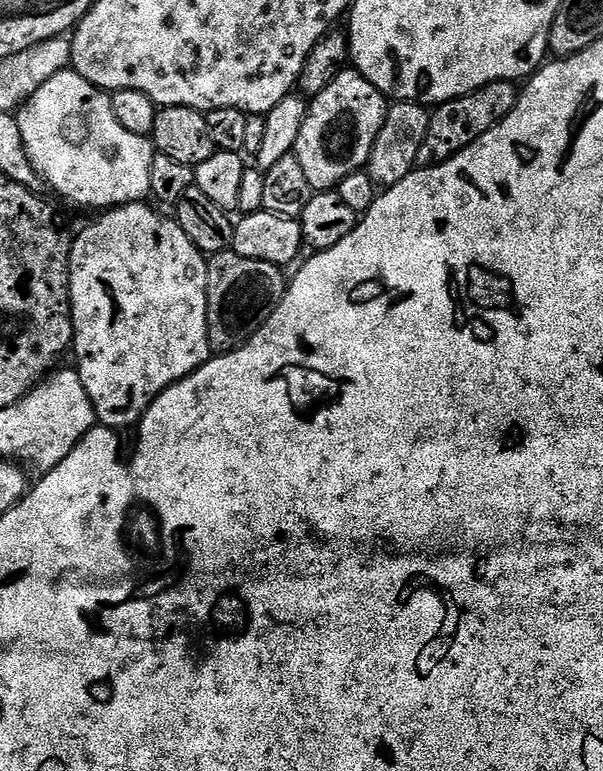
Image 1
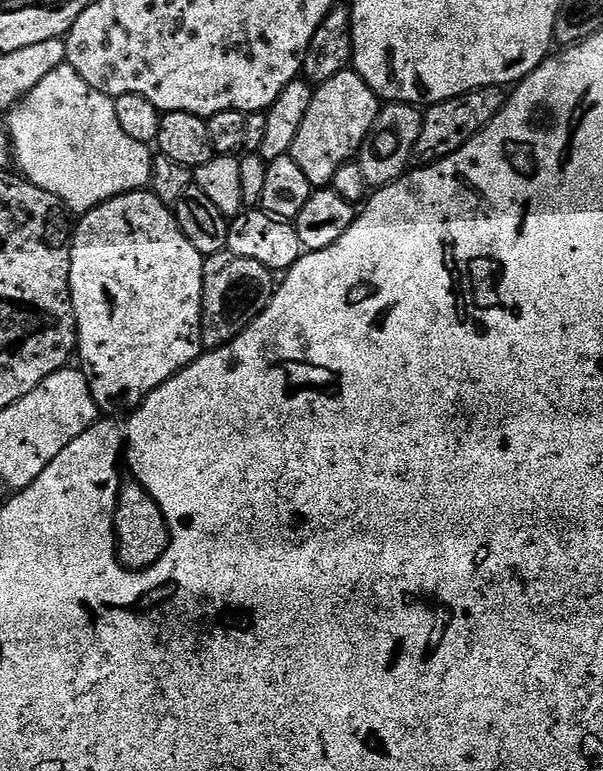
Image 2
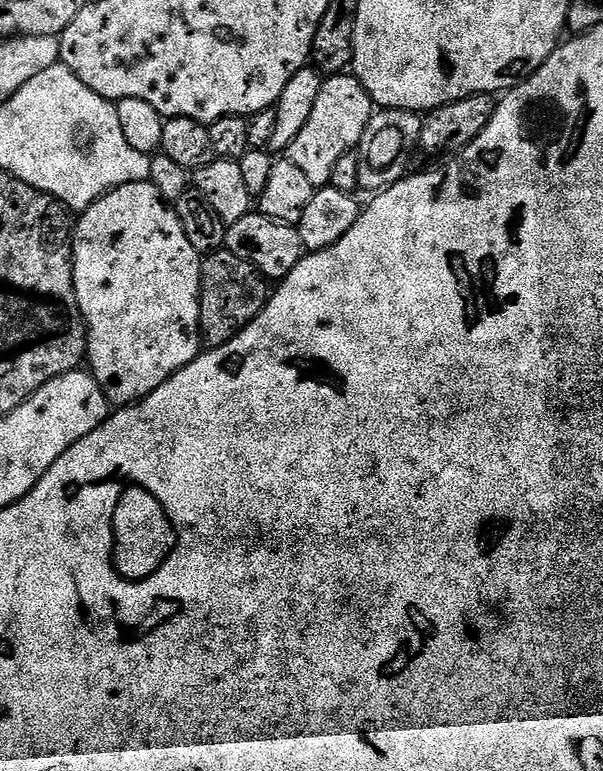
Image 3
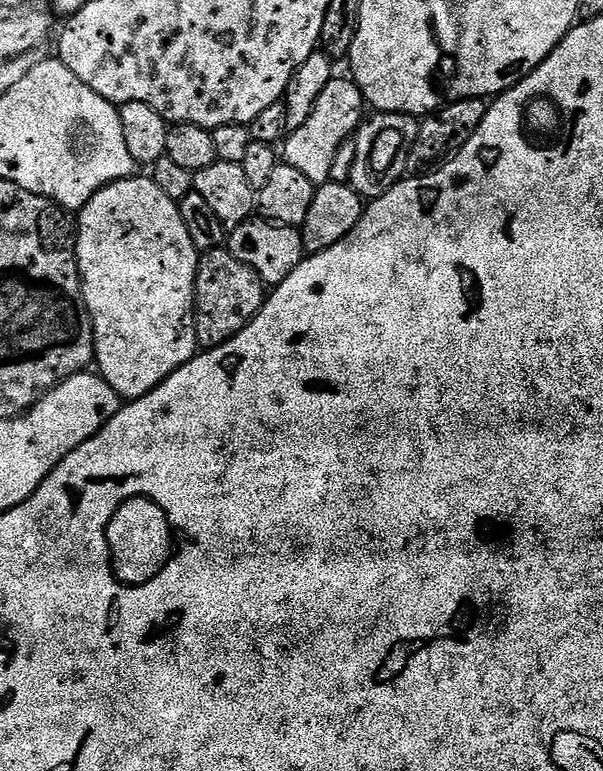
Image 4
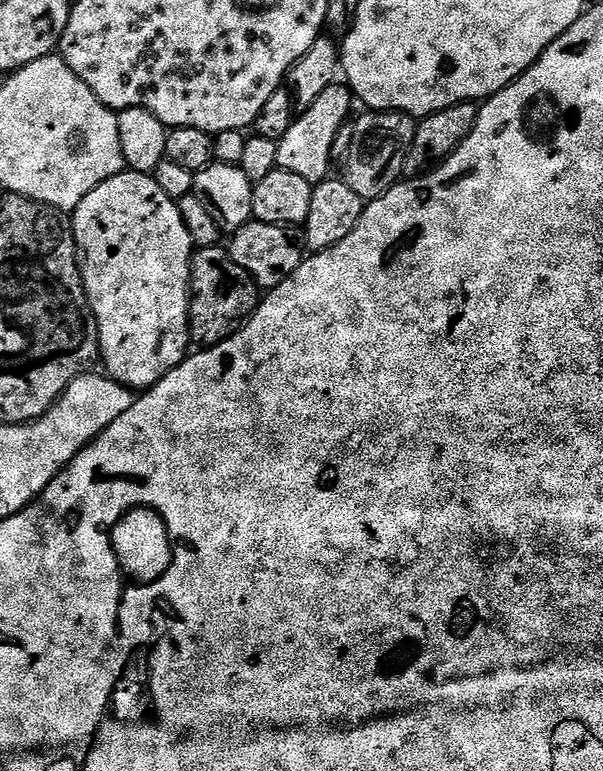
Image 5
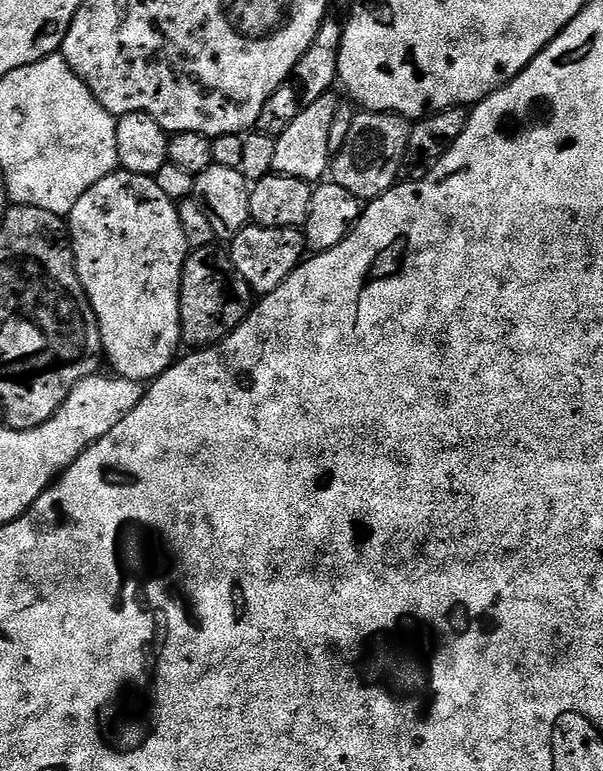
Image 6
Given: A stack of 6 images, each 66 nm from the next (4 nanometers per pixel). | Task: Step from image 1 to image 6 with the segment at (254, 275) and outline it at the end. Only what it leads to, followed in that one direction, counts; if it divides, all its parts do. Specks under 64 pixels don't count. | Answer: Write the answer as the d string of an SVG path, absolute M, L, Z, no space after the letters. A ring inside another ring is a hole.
M213 246L189 251L180 283L180 335L189 349L210 348L223 342L253 308L252 287L242 274L238 274L231 255L225 249L223 252L220 246Z

